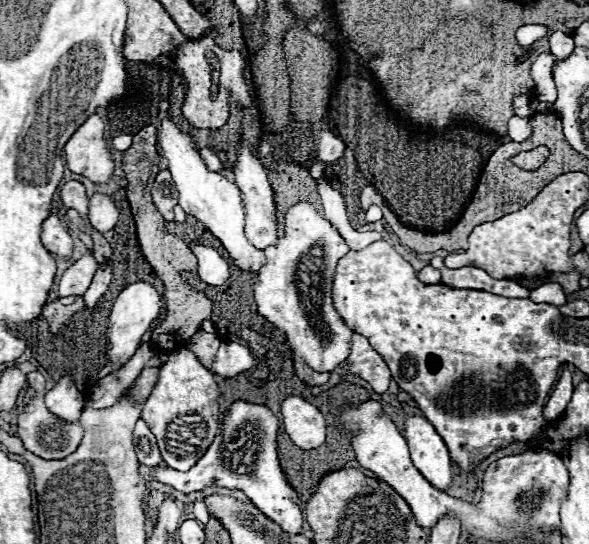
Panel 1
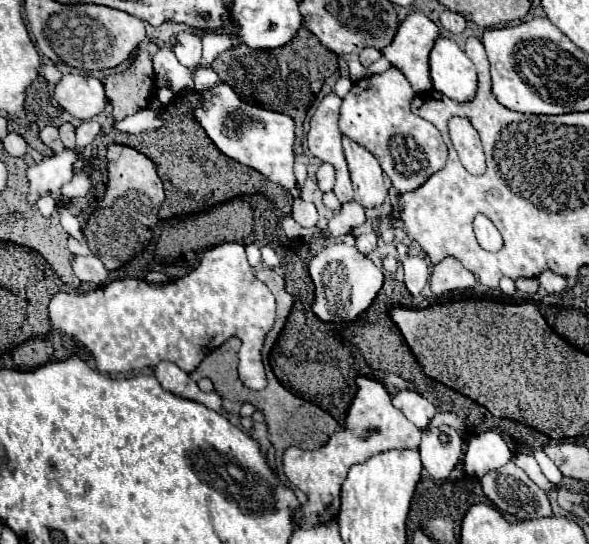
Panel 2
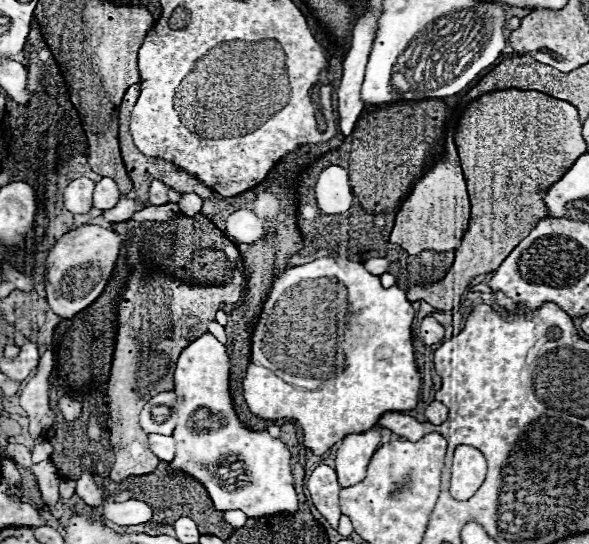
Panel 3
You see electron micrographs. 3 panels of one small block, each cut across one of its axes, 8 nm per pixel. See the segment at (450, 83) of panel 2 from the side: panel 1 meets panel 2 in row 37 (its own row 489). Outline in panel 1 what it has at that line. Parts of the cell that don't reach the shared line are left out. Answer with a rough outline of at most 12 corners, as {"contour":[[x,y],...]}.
{"contour":[[404,416],[410,458],[438,490],[454,482],[448,448],[422,416]]}

